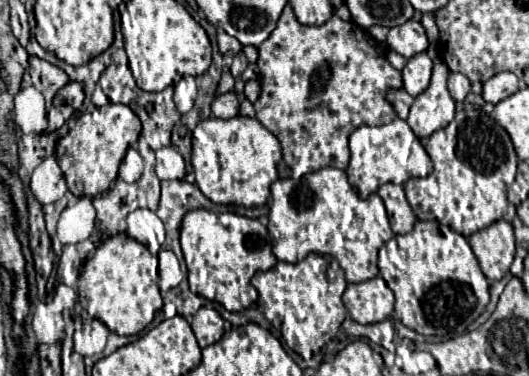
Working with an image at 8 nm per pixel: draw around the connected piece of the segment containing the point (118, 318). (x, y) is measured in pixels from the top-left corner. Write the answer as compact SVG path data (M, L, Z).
M118 233L106 239L84 263L78 279L78 289L80 295L84 291L84 299L88 299L88 311L92 305L96 305L94 317L100 319L110 331L118 335L136 335L148 327L156 311L162 309L162 297L156 283L158 257L138 241L130 239L126 233Z

